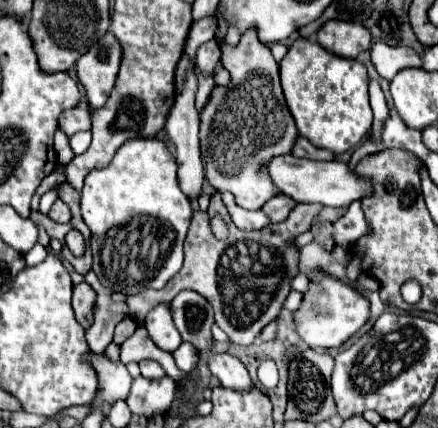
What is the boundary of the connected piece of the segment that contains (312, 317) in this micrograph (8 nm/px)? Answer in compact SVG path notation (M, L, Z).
M322 270L308 274L308 280L310 286L302 294L300 308L294 312L296 332L310 348L338 348L366 324L370 316L370 302L354 286L340 282Z

